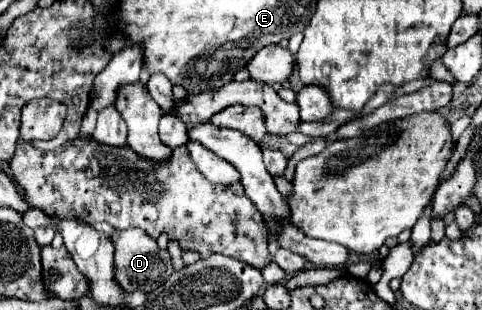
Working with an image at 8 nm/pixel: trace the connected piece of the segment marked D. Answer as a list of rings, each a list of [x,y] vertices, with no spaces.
[[[127,228],[125,232],[115,232],[113,242],[115,242],[115,276],[119,278],[123,290],[127,292],[139,290],[149,294],[151,290],[165,284],[165,280],[175,272],[171,254],[167,250],[161,250],[157,242],[151,236],[147,236],[141,228]]]

